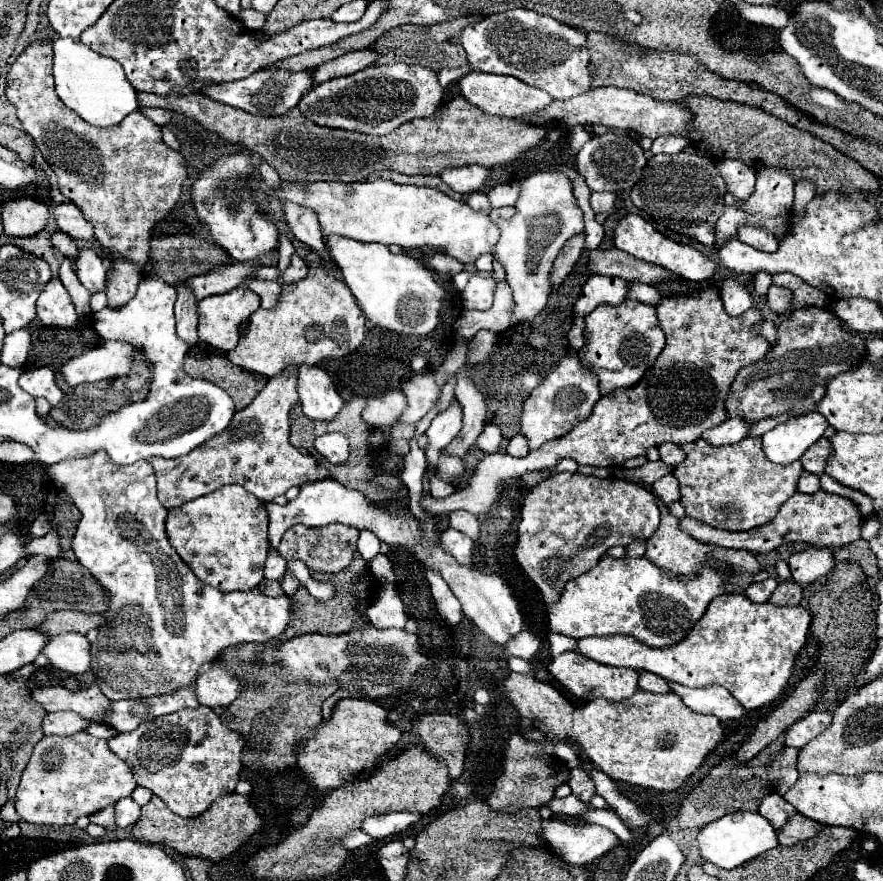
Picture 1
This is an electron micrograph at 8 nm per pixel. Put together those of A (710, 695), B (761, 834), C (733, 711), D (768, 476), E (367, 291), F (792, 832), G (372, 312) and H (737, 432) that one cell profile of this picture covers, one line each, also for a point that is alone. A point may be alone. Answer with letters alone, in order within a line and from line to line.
A C
B
D
E G
F
H

